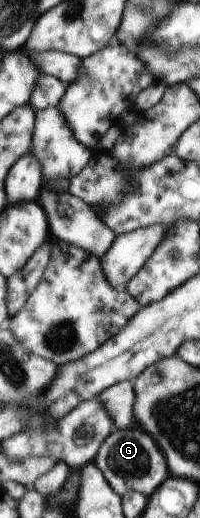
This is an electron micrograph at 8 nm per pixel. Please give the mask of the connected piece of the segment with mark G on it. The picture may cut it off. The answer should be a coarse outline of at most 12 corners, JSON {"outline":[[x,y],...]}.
{"outline":[[136,425],[112,431],[94,465],[120,496],[148,498],[166,457]]}

